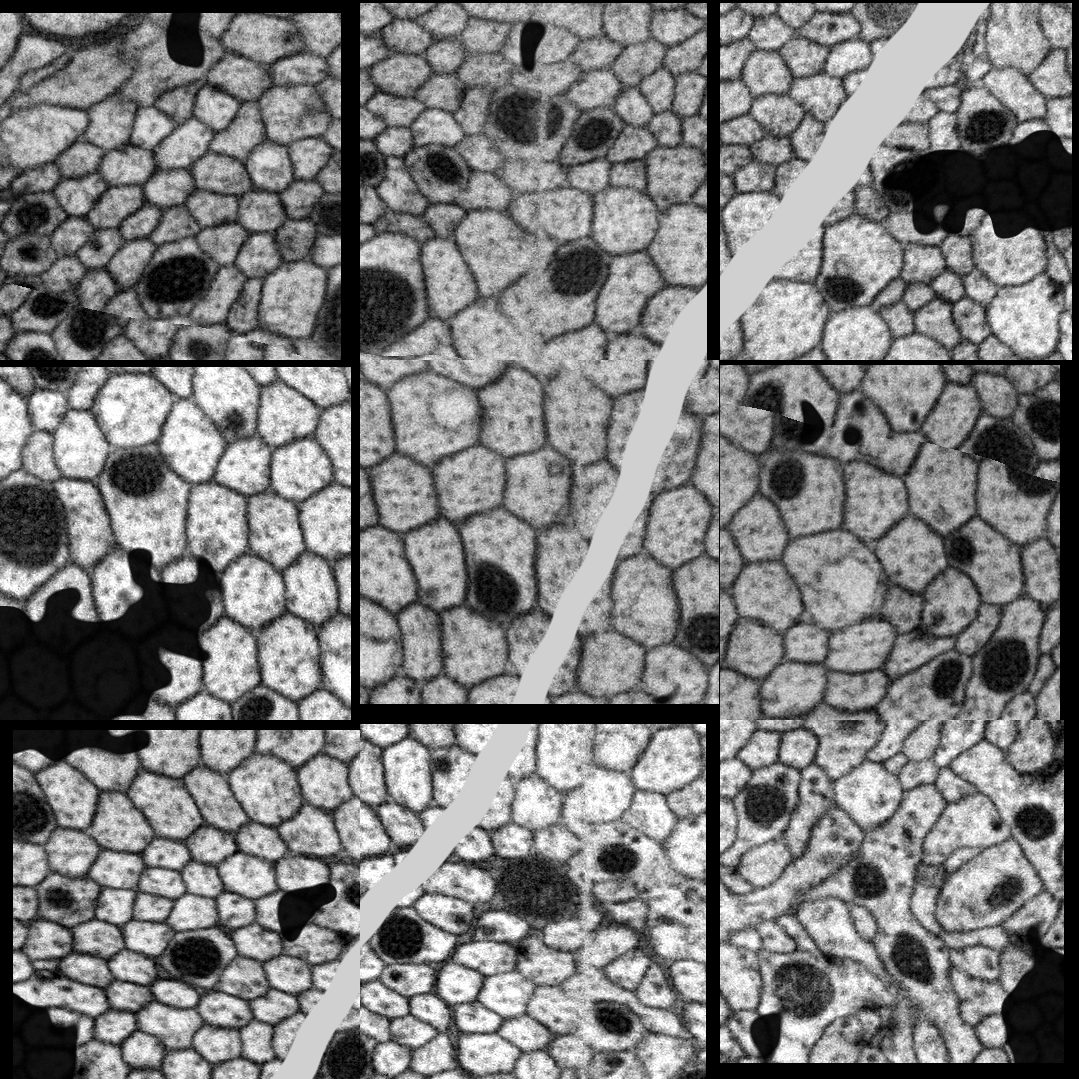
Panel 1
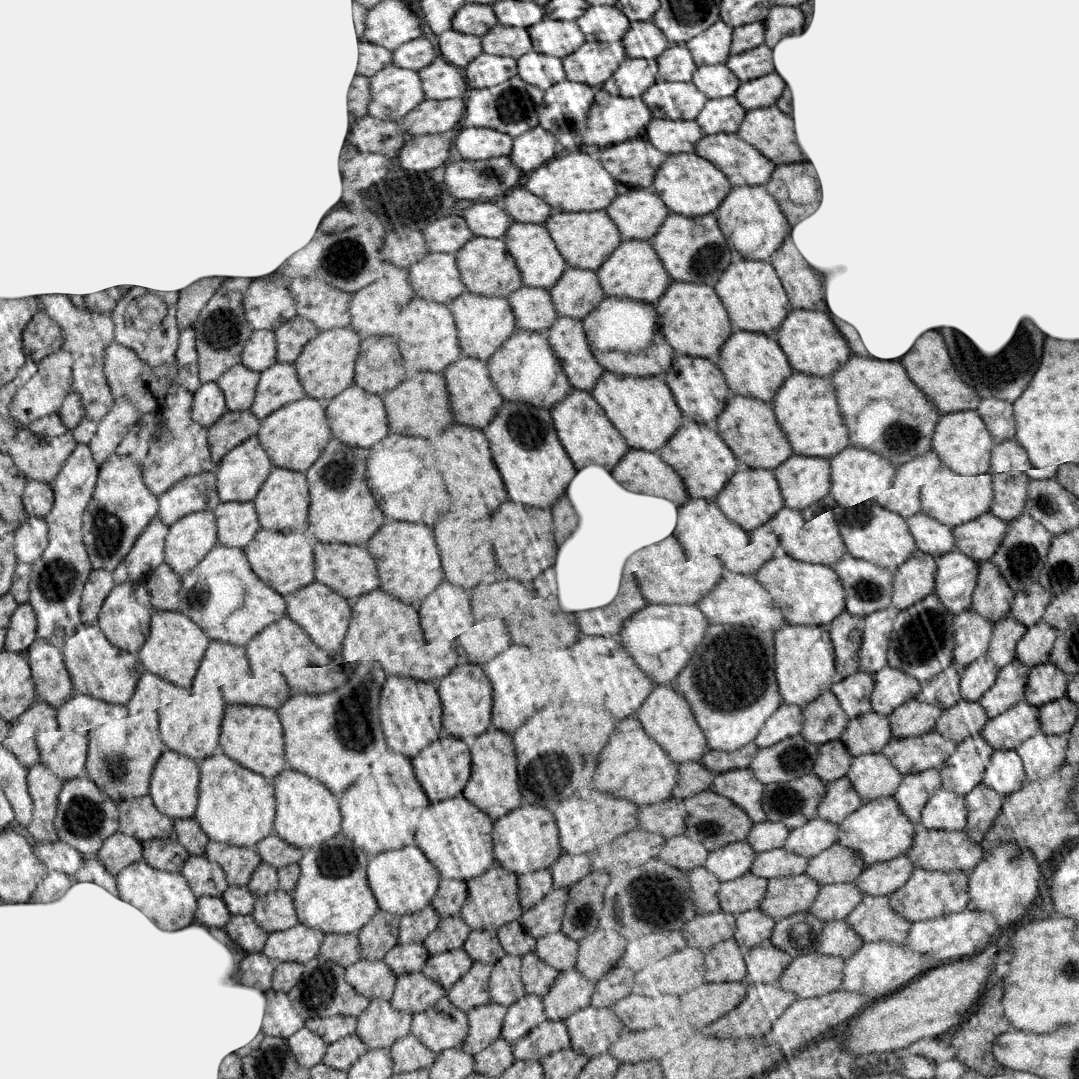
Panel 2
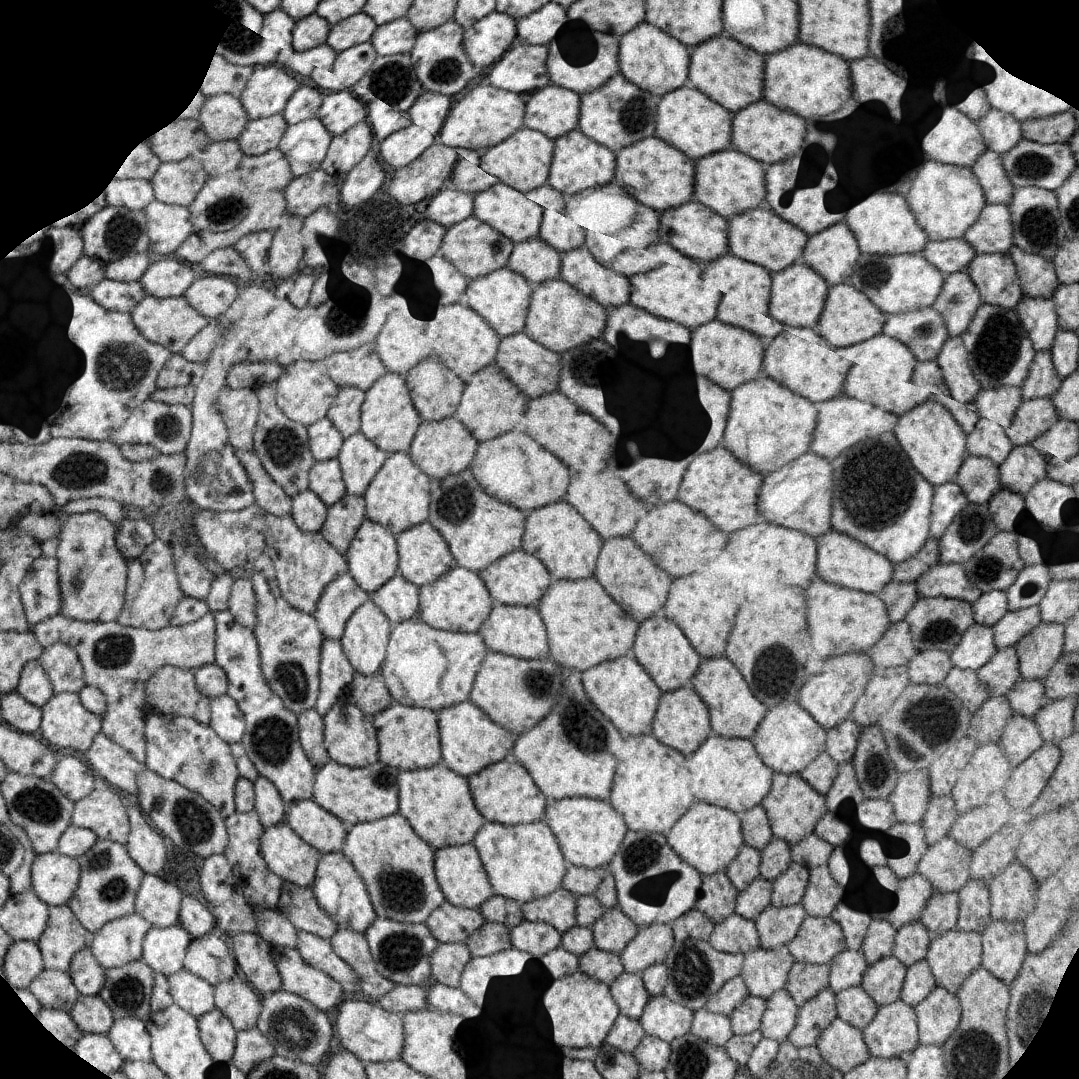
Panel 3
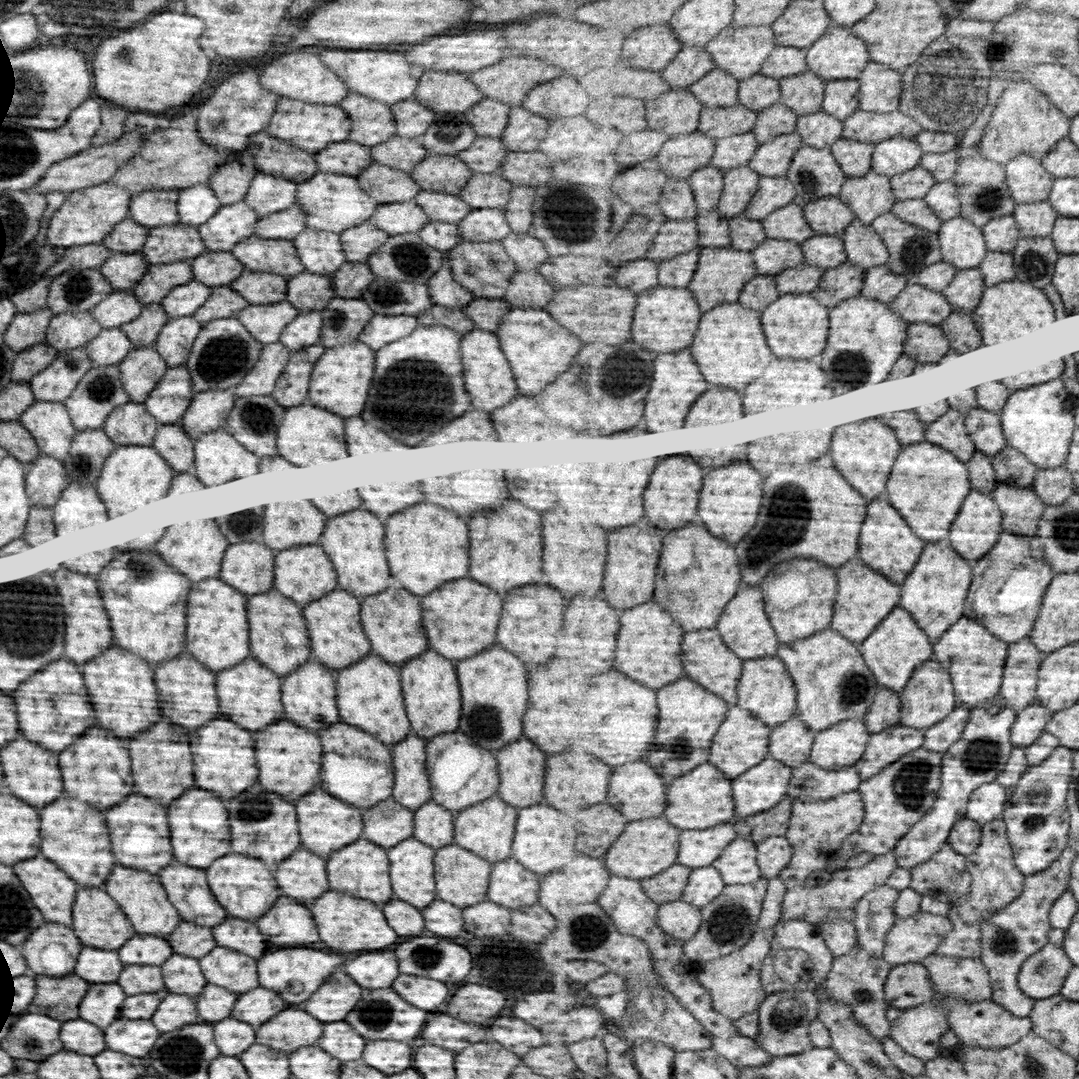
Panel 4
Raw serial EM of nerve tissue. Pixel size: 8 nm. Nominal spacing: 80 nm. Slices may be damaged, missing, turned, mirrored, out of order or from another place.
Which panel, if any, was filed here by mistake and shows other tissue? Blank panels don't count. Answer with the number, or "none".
none

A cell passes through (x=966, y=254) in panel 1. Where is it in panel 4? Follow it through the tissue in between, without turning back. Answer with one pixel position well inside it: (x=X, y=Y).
(x=960, y=328)

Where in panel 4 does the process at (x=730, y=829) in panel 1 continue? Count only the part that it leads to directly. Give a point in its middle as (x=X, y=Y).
(x=681, y=921)

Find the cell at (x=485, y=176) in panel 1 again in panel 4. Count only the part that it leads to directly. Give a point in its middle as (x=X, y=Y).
(x=527, y=288)

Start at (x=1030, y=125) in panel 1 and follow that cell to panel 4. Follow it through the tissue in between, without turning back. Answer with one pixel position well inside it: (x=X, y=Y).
(x=1038, y=220)

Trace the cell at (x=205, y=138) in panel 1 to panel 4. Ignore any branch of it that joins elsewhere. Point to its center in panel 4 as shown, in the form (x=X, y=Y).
(x=233, y=222)

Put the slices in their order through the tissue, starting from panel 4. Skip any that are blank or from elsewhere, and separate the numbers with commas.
4, 2, 3, 1

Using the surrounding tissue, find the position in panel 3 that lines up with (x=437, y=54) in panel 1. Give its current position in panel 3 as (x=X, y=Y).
(x=1030, y=700)

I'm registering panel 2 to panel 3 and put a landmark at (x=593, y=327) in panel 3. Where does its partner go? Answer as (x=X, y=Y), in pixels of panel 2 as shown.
(x=545, y=398)

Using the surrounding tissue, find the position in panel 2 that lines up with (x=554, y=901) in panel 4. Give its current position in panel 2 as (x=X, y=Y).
(x=392, y=276)

